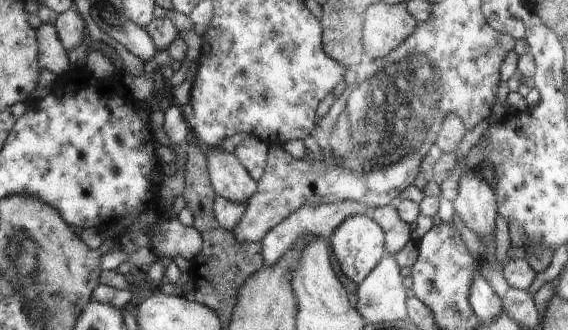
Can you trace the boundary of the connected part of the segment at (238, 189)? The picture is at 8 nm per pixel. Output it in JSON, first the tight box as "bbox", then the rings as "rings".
{"bbox":[205,147,257,205],"rings":[[[222,147],[206,148],[205,167],[209,183],[219,197],[246,205],[256,190],[257,183],[240,161]]]}

